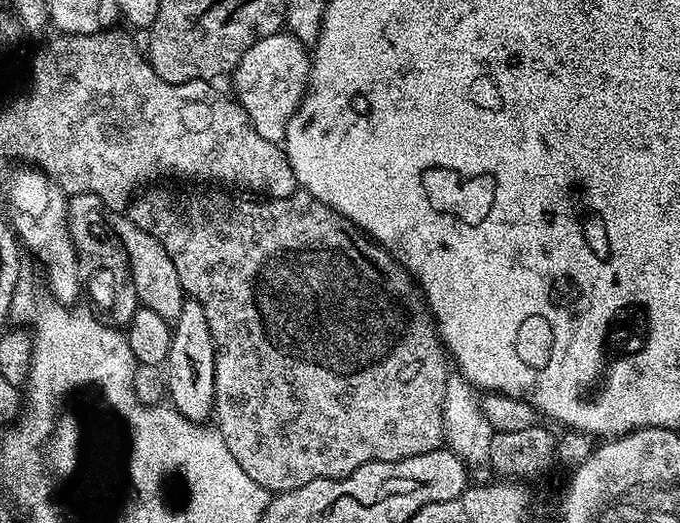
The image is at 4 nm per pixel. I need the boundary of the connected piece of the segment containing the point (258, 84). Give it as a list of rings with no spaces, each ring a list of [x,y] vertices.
[[[281,30],[272,36],[262,38],[242,54],[242,62],[238,62],[235,72],[231,73],[232,88],[236,91],[234,100],[237,105],[248,116],[248,121],[270,142],[280,144],[286,134],[286,126],[290,118],[298,110],[298,106],[304,101],[304,93],[308,91],[312,79],[312,56],[309,49],[305,47],[298,37]]]

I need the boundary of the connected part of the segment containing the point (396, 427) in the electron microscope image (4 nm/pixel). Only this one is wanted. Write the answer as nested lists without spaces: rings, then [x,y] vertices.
[[[298,190],[292,196],[277,200],[244,199],[248,200],[235,200],[232,196],[216,196],[211,200],[208,196],[183,196],[180,192],[148,192],[145,196],[137,195],[126,209],[127,216],[138,227],[146,230],[154,238],[158,238],[158,242],[166,250],[166,254],[170,254],[170,262],[174,262],[174,270],[178,270],[178,282],[182,282],[185,293],[191,299],[197,300],[202,306],[202,310],[206,310],[206,322],[210,322],[210,338],[214,338],[214,386],[216,387],[214,421],[216,420],[217,424],[215,427],[226,442],[230,454],[234,454],[238,466],[242,466],[242,470],[246,470],[246,474],[250,474],[250,478],[254,478],[254,482],[258,482],[258,486],[262,486],[269,494],[279,494],[294,490],[298,486],[306,486],[306,482],[314,482],[318,478],[337,480],[343,476],[349,476],[351,472],[358,470],[358,466],[366,466],[375,460],[394,462],[402,458],[414,458],[418,454],[437,451],[444,444],[444,395],[446,394],[446,382],[450,375],[450,369],[448,369],[448,364],[450,368],[450,357],[444,343],[440,341],[436,321],[433,320],[432,314],[428,310],[423,292],[412,279],[412,273],[407,272],[385,248],[381,248],[379,244],[369,239],[352,221],[347,220],[344,216],[339,216],[334,209],[318,202],[318,198],[314,198],[308,192]]]

